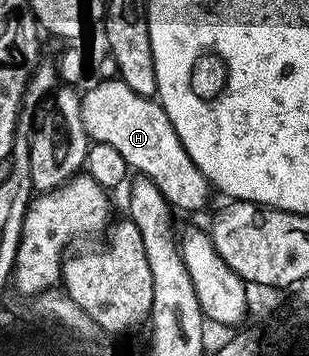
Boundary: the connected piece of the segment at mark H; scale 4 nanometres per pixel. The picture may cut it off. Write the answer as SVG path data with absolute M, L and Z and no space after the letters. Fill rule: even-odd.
M119 77L101 79L97 81L88 92L81 95L83 125L86 129L89 141L93 143L104 142L112 145L118 154L125 158L129 169L135 173L151 178L151 180L162 190L163 196L175 209L193 212L207 207L208 192L210 185L200 168L186 153L186 148L182 146L181 139L178 138L176 129L166 110L159 104L157 99L142 96L134 93L126 83L119 80Z

